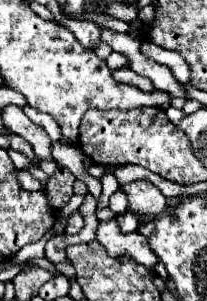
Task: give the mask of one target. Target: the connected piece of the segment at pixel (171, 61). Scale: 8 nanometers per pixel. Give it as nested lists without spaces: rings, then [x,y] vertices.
[[[150,41],[142,42],[141,50],[145,56],[156,60],[158,64],[168,66],[168,68],[172,70],[172,76],[174,76],[178,82],[182,82],[182,84],[188,84],[188,82],[190,82],[188,64],[186,64],[186,60],[182,60],[176,52],[168,52],[168,50],[164,50],[164,48],[160,48],[160,46],[156,46],[156,44]]]

